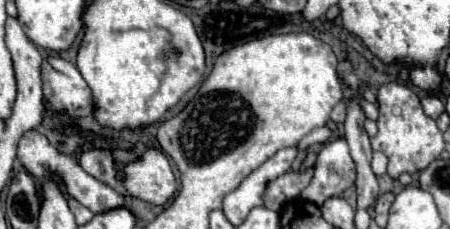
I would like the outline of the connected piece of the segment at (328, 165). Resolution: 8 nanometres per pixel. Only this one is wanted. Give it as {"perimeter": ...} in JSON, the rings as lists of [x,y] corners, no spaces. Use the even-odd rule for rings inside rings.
{"perimeter":[[[340,137],[330,141],[316,159],[316,171],[310,187],[302,191],[302,199],[310,199],[314,205],[322,205],[328,197],[342,195],[356,181],[356,165],[350,157],[348,143]]]}

